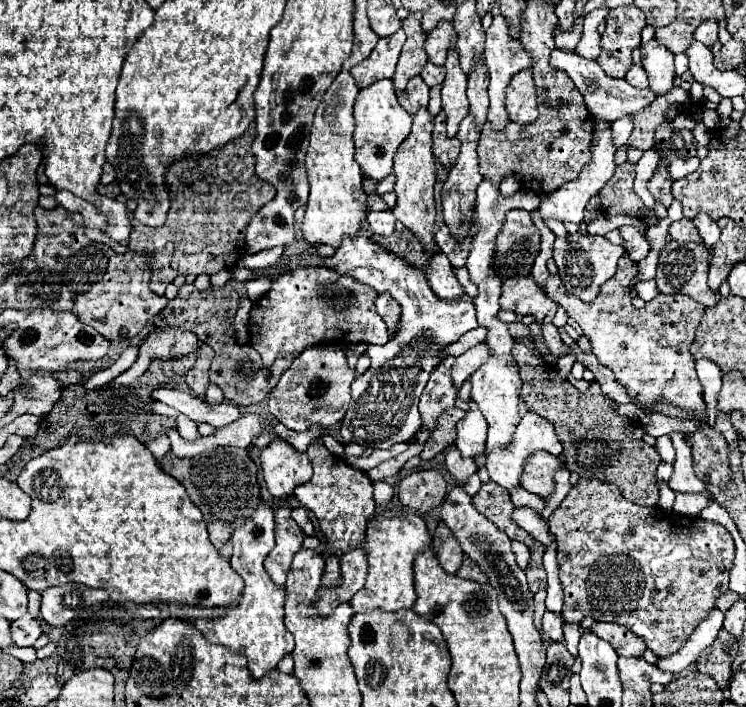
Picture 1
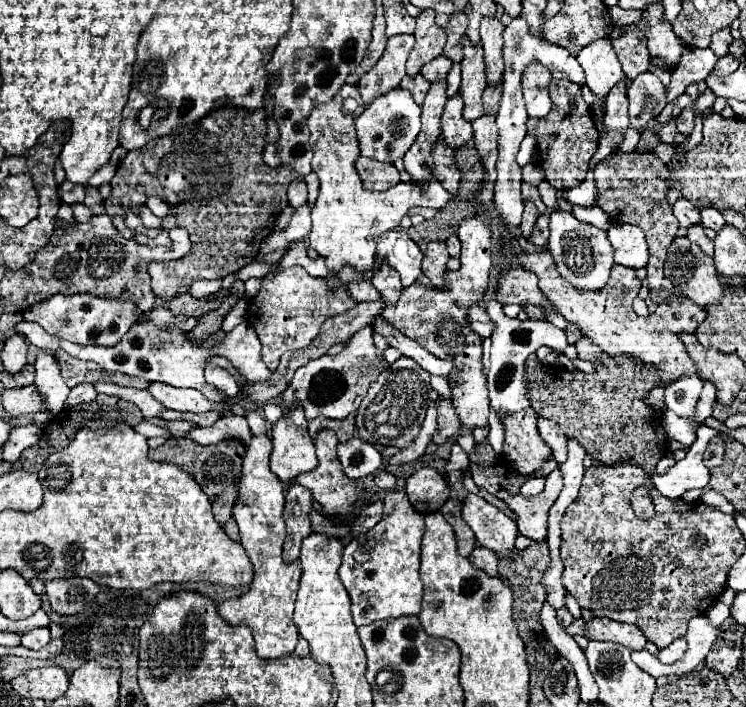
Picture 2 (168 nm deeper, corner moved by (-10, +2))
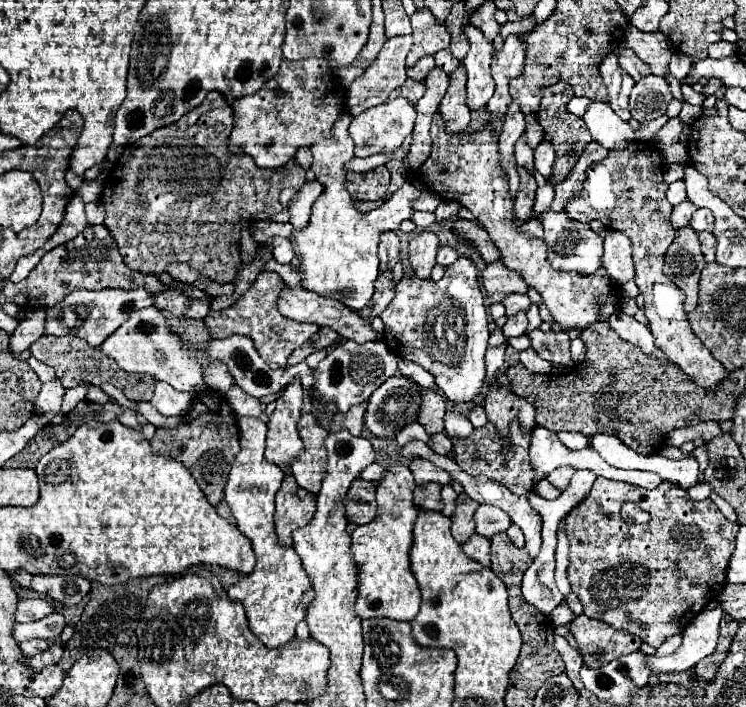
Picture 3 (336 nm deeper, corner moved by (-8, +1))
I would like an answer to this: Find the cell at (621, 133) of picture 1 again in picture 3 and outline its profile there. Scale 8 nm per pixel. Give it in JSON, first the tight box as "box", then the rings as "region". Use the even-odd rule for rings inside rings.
{"box":[630,75,672,121],"region":[[[648,75],[640,79],[630,95],[630,111],[636,121],[644,119],[658,119],[666,115],[668,103],[672,99],[670,87],[664,77]]]}

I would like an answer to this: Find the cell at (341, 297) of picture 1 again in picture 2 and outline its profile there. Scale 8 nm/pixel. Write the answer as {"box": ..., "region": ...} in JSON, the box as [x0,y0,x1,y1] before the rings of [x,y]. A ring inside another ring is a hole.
{"box":[248,266,358,370],"region":[[[292,266],[278,272],[276,276],[262,278],[262,288],[248,306],[248,320],[262,342],[264,364],[270,370],[276,370],[278,360],[284,352],[308,346],[320,332],[320,326],[326,318],[346,312],[356,304],[358,302],[350,298],[348,290],[342,284],[338,288],[330,288],[326,278],[314,278],[302,266]]]}

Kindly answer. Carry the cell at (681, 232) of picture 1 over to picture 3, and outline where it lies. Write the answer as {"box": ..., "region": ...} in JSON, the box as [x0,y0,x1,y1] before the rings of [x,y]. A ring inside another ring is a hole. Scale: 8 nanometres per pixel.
{"box":[698,233,716,263],"region":[[[698,233],[700,237],[700,245],[702,245],[702,253],[706,257],[706,263],[714,263],[716,261],[716,237],[714,233]]]}

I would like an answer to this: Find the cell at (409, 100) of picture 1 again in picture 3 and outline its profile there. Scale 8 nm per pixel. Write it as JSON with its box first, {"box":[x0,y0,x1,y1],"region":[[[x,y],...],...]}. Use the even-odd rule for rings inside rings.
{"box":[396,79,426,105],"region":[[[408,79],[400,89],[396,89],[396,97],[404,97],[412,105],[416,105],[418,99],[424,95],[424,91],[426,91],[424,81],[412,81],[412,79]]]}

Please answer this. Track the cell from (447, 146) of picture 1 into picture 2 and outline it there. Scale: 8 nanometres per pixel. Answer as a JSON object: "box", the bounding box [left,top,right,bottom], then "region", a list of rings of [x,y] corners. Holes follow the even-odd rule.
{"box":[442,96,472,150],"region":[[[454,96],[446,102],[442,114],[442,134],[446,146],[458,150],[472,140],[472,126],[462,116],[462,98]]]}

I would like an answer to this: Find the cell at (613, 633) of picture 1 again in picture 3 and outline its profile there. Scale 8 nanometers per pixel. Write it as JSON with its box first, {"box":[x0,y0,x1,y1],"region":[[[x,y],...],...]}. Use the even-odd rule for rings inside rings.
{"box":[570,615,642,667],"region":[[[578,615],[570,623],[570,633],[576,639],[578,653],[586,667],[604,667],[606,663],[638,651],[642,641],[624,631],[616,631],[606,623],[588,619],[586,615]]]}

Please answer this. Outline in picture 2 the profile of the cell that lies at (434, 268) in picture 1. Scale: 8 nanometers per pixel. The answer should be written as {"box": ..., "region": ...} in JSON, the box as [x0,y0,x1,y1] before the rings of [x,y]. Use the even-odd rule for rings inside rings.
{"box":[422,242,450,288],"region":[[[430,242],[430,246],[424,252],[422,266],[424,266],[424,276],[438,288],[448,284],[444,278],[444,274],[448,272],[448,266],[446,266],[448,260],[450,260],[450,254],[446,250],[446,244],[444,242]]]}

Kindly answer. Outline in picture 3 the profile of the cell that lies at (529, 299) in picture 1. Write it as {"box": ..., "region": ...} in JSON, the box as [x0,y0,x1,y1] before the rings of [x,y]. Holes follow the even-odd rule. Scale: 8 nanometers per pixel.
{"box":[482,261,528,303],"region":[[[494,261],[488,263],[482,271],[482,285],[490,303],[500,303],[510,293],[526,293],[528,285],[516,273],[504,267],[504,263]]]}

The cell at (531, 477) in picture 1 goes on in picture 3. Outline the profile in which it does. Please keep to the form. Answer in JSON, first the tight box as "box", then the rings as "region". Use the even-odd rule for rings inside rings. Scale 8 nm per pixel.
{"box":[484,383,536,435],"region":[[[492,383],[484,393],[484,409],[488,421],[494,423],[502,435],[508,435],[510,421],[516,417],[524,429],[532,429],[536,425],[532,403],[528,403],[524,397],[518,397],[508,387],[500,387],[498,383]]]}

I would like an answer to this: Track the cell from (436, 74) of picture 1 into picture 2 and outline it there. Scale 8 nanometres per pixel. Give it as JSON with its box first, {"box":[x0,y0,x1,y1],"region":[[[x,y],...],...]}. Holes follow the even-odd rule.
{"box":[422,56,452,82],"region":[[[438,56],[434,58],[432,62],[428,62],[424,68],[422,68],[422,76],[428,80],[428,82],[438,82],[438,80],[444,80],[448,76],[452,68],[452,62],[446,58],[446,56]]]}

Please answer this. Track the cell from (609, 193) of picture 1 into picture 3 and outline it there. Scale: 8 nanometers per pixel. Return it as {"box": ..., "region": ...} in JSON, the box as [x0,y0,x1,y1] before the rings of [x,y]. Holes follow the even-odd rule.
{"box":[564,141,728,389],"region":[[[654,141],[630,143],[626,149],[610,151],[600,165],[592,165],[586,171],[586,181],[578,197],[564,205],[570,219],[590,223],[594,219],[602,221],[606,229],[622,231],[630,237],[632,257],[634,257],[634,281],[644,297],[644,311],[648,317],[648,327],[654,335],[654,343],[664,351],[674,365],[678,365],[696,385],[708,389],[716,387],[728,371],[722,363],[716,363],[712,353],[692,335],[688,319],[684,313],[684,291],[680,291],[662,271],[666,247],[674,239],[674,227],[670,225],[672,205],[666,199],[668,185],[662,179],[664,161],[660,157],[658,145]],[[640,147],[640,155],[636,153]]]}

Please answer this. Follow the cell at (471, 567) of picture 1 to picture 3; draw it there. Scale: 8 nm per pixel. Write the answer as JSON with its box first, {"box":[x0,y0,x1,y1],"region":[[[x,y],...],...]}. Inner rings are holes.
{"box":[462,533,490,567],"region":[[[478,533],[472,535],[472,539],[468,539],[462,545],[464,553],[472,559],[476,559],[478,563],[482,563],[484,567],[490,567],[490,541]]]}

